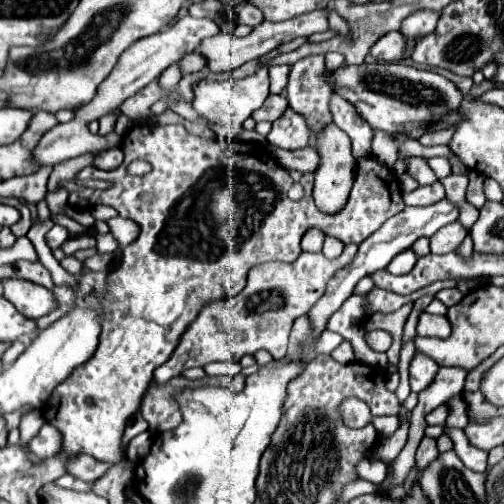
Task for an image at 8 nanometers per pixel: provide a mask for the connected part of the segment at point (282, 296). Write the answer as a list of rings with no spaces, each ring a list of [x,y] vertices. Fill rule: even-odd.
[[[346,244],[342,256],[338,256],[336,260],[328,260],[324,258],[324,254],[312,254],[312,252],[302,252],[298,256],[298,260],[286,264],[286,262],[266,262],[260,266],[254,266],[248,274],[248,284],[246,288],[230,300],[218,300],[218,302],[210,302],[208,306],[202,308],[202,312],[198,314],[198,318],[188,326],[188,330],[184,332],[178,348],[174,350],[174,354],[170,356],[168,362],[164,362],[156,372],[154,372],[154,380],[152,384],[164,384],[168,382],[172,376],[180,376],[182,370],[192,368],[192,366],[206,366],[208,362],[240,362],[242,356],[246,354],[254,354],[258,350],[268,350],[276,360],[286,356],[288,350],[288,336],[292,330],[292,324],[296,318],[304,316],[316,302],[318,298],[324,294],[328,280],[334,276],[336,270],[344,268],[356,254],[358,246]]]

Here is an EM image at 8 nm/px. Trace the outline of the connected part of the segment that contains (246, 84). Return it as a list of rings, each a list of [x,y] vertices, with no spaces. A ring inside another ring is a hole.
[[[260,68],[254,76],[250,78],[244,78],[244,80],[238,80],[238,82],[208,82],[208,84],[200,84],[196,90],[196,100],[194,100],[194,108],[198,114],[202,114],[204,118],[208,118],[210,122],[216,122],[216,124],[224,124],[234,136],[239,136],[239,140],[246,142],[256,142],[263,146],[267,141],[262,135],[259,135],[255,131],[244,130],[242,128],[242,122],[246,118],[250,118],[250,114],[254,110],[258,110],[264,100],[268,98],[268,70],[266,68]]]

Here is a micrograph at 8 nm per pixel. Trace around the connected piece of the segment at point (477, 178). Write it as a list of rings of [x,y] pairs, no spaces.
[[[470,172],[468,178],[470,178],[470,184],[468,184],[468,190],[466,190],[466,202],[470,202],[474,208],[480,208],[486,202],[486,196],[484,196],[484,180],[486,180],[486,176]]]

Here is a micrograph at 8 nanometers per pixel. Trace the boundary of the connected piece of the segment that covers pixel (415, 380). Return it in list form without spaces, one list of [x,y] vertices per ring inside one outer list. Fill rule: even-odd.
[[[416,350],[414,358],[410,362],[410,388],[412,388],[412,392],[420,392],[426,386],[430,386],[438,368],[440,366],[436,366],[436,362],[432,362],[432,358],[418,354],[418,350]]]

